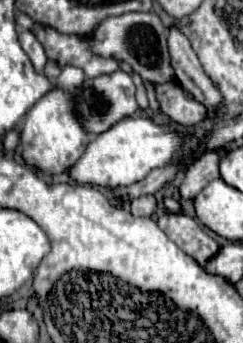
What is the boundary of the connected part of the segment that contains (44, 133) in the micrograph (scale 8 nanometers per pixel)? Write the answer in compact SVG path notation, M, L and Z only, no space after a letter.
M64 66L60 76L56 78L56 88L42 96L26 114L20 128L20 148L22 160L28 166L42 170L48 176L68 172L84 154L88 144L88 134L82 130L80 120L72 110L72 96L80 92L80 84L84 80L84 70L78 66Z

